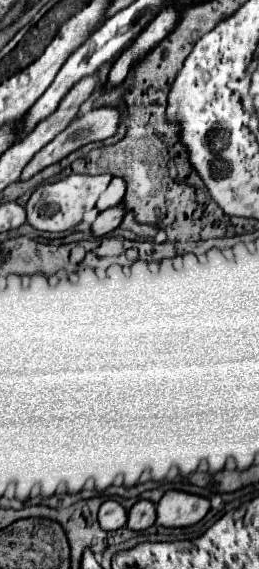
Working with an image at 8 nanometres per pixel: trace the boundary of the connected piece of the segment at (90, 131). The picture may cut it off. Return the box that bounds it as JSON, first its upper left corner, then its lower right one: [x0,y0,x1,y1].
[19,108,119,180]

